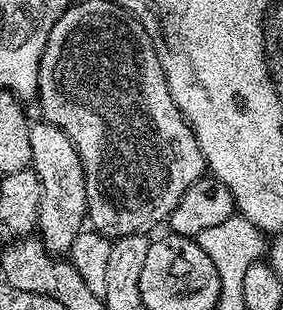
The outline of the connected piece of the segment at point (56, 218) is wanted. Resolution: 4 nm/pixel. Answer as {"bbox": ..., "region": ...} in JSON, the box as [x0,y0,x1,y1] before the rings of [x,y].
{"bbox":[29,121,87,257],"region":[[[37,121],[29,128],[31,137],[31,169],[41,186],[41,200],[37,206],[36,234],[45,248],[61,257],[71,249],[75,237],[87,223],[87,189],[79,153],[65,131],[44,121]]]}

